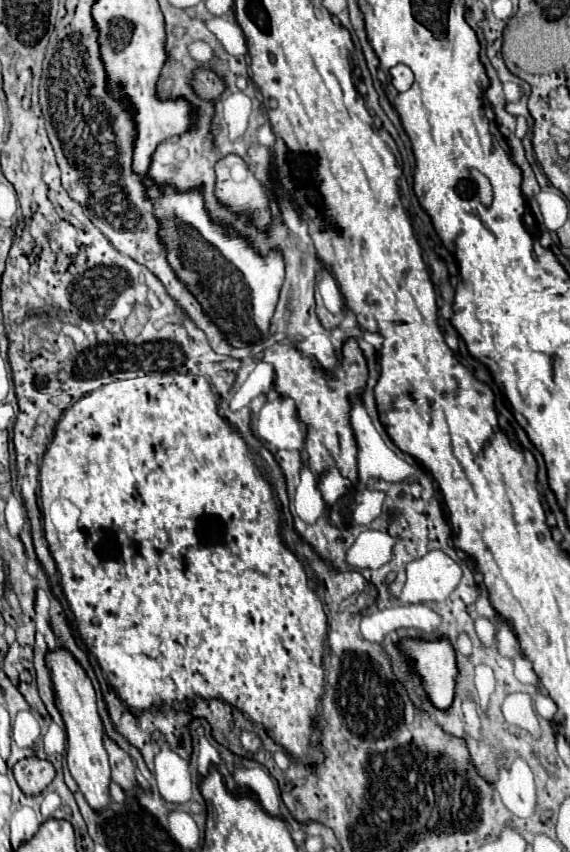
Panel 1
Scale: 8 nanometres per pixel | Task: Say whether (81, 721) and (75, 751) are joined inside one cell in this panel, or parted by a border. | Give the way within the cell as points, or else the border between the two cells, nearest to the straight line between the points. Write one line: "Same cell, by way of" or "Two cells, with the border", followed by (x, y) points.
Same cell, by way of (75, 736)

